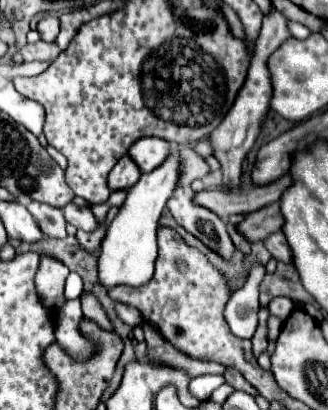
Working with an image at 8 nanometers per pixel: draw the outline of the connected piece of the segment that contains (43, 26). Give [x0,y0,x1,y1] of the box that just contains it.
[36,16,60,42]

